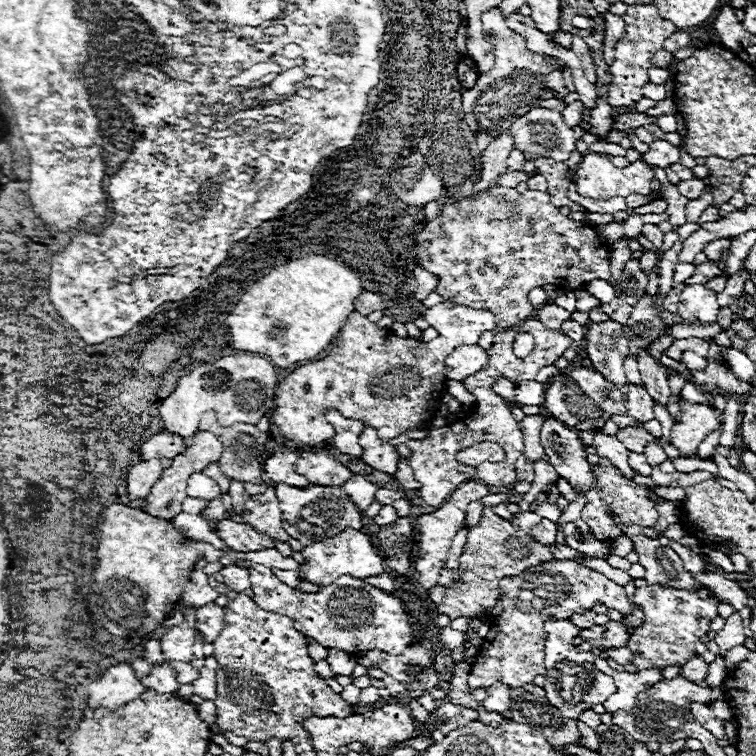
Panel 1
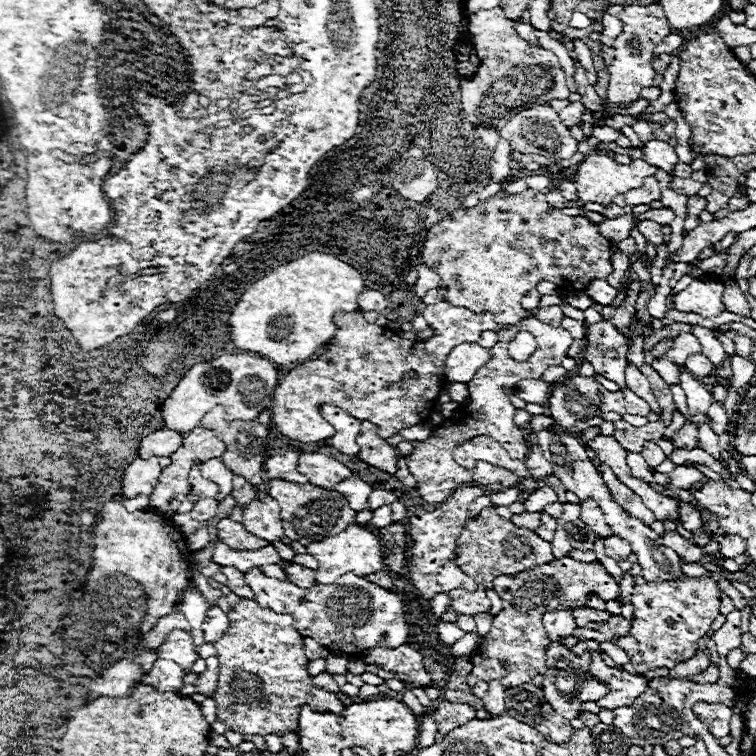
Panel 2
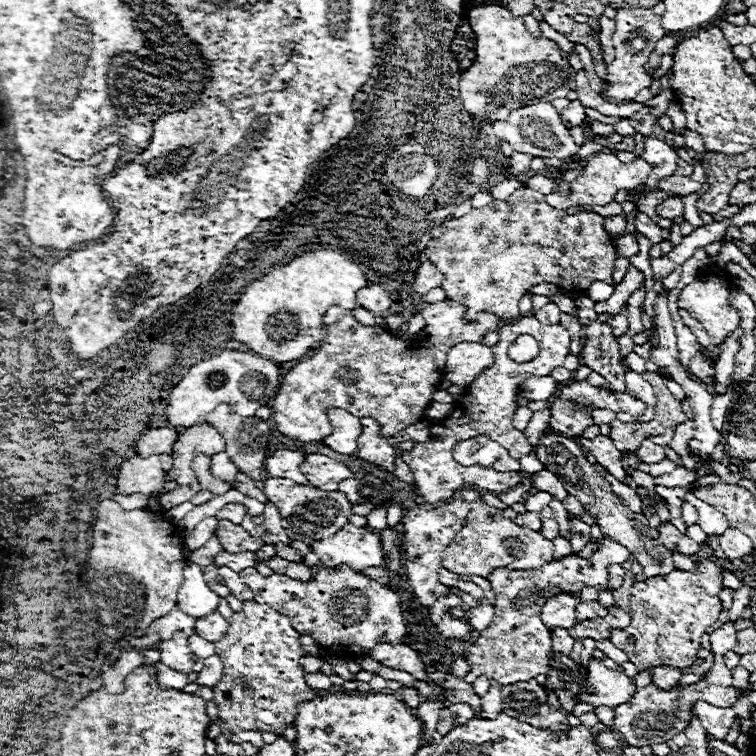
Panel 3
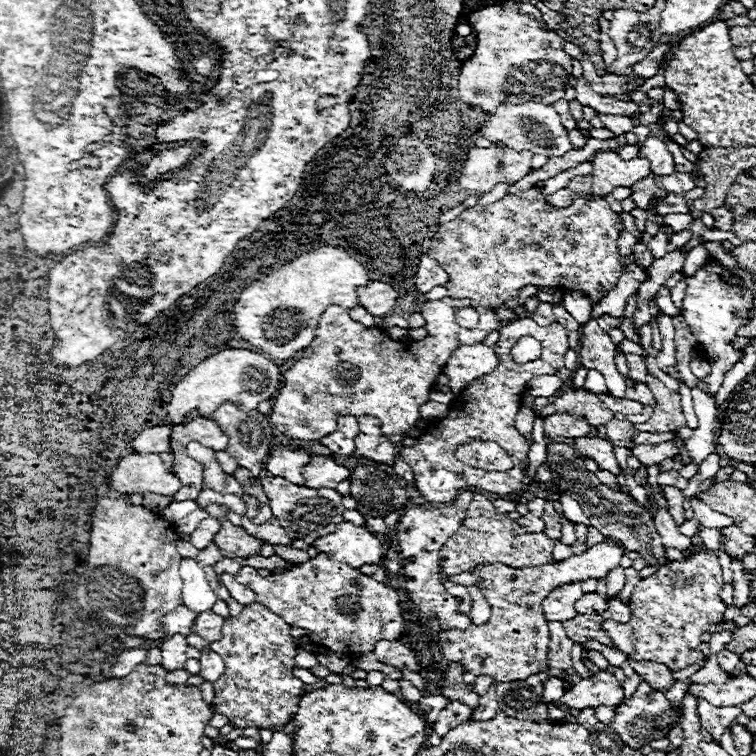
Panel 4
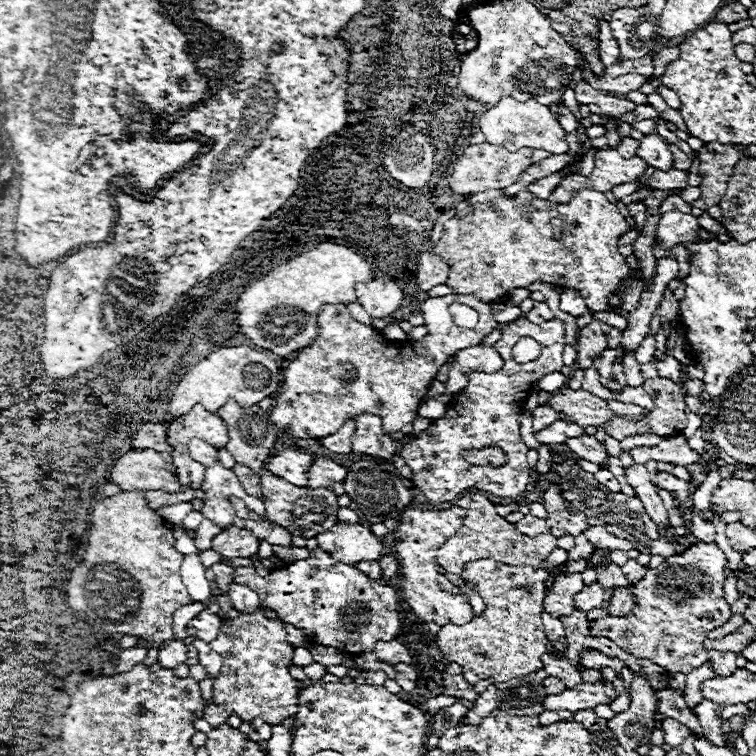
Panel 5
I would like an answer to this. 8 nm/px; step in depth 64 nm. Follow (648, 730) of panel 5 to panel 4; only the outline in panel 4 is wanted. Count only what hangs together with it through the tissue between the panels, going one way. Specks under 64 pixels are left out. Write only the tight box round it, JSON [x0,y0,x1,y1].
[610,682,682,750]

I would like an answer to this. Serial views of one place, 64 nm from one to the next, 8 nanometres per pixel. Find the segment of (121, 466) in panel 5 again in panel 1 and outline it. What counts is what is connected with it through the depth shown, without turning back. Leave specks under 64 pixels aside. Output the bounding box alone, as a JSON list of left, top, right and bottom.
[128,460,164,500]

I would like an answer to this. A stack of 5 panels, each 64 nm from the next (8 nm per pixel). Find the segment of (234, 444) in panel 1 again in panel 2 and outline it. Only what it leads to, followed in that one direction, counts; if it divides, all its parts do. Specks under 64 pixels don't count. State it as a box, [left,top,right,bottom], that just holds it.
[202,406,268,486]

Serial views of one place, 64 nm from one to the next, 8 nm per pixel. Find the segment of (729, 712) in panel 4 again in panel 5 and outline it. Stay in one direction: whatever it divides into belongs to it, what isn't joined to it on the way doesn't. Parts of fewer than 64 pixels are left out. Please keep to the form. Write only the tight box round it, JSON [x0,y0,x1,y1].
[696,700,752,746]

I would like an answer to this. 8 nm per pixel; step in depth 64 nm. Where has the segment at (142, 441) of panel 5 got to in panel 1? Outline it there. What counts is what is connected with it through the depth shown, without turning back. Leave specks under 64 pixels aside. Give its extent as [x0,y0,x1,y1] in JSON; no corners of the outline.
[142,432,186,460]

